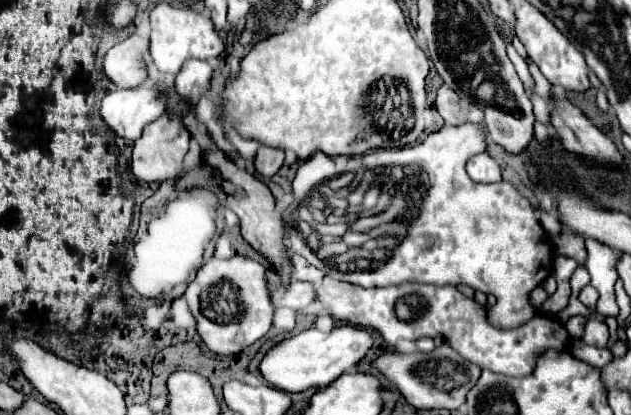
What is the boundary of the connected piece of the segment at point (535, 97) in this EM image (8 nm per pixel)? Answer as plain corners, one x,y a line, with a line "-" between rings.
535,90
529,92
529,100
533,102
535,118
537,118
539,122
543,122
543,124
549,124
549,112
551,112
551,106
549,106
543,98
539,98
539,94
537,94

